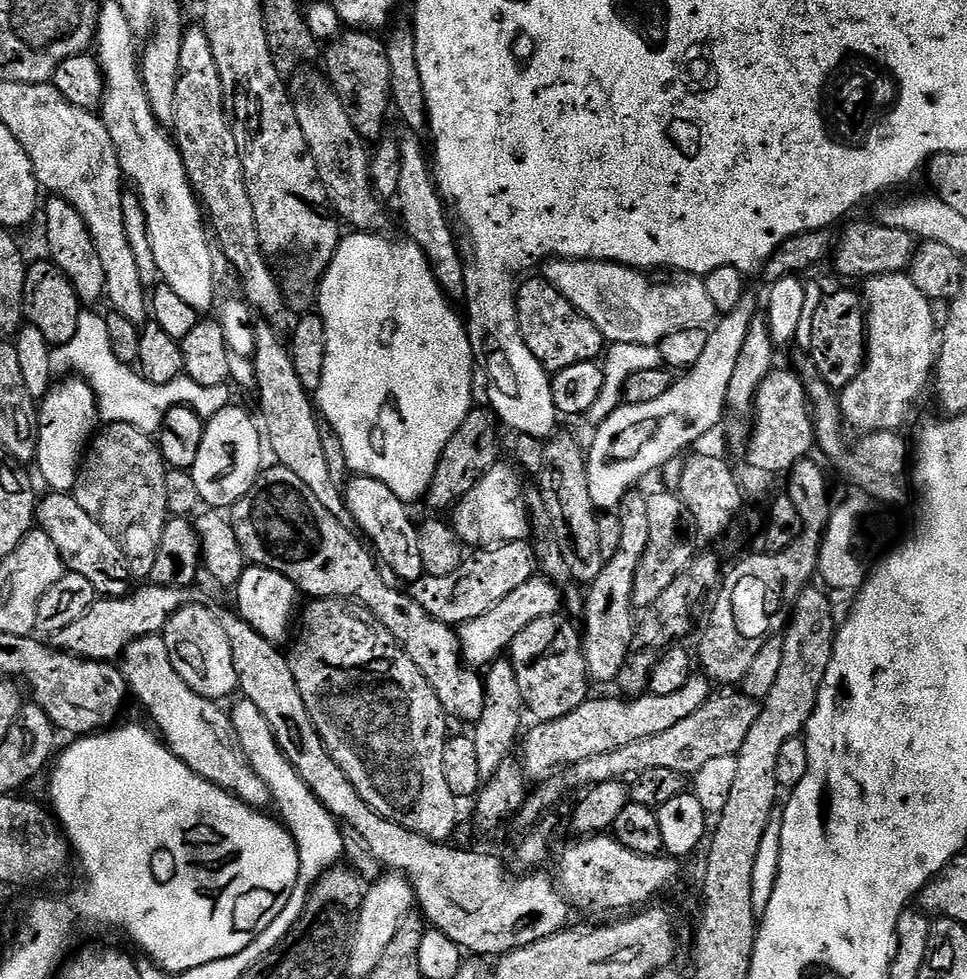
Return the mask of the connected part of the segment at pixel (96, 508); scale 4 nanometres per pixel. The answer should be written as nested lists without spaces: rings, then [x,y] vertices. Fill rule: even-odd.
[[[109,424],[95,433],[94,439],[86,449],[86,455],[80,465],[76,479],[74,495],[78,506],[90,514],[106,530],[122,550],[128,560],[133,577],[144,577],[151,571],[156,551],[160,547],[160,538],[170,519],[166,506],[166,465],[160,445],[151,435],[128,424]]]

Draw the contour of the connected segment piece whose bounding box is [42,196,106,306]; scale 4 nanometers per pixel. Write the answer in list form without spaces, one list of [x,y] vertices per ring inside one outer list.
[[[52,196],[49,201],[49,204],[46,205],[47,203],[45,203],[42,208],[42,216],[44,212],[44,220],[48,223],[44,228],[44,236],[48,239],[49,253],[47,252],[47,255],[53,264],[56,264],[64,271],[64,277],[74,286],[81,305],[96,306],[99,300],[103,301],[105,299],[106,270],[102,270],[102,262],[98,259],[98,250],[94,250],[94,238],[82,218],[82,214],[78,214],[78,210],[74,208],[69,200],[63,200],[61,196]]]

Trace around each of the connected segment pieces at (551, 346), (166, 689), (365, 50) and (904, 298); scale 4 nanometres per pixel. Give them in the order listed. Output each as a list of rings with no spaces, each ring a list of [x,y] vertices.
[[[526,280],[516,289],[514,320],[517,325],[520,323],[520,336],[528,347],[525,348],[527,355],[538,358],[541,366],[552,374],[578,362],[596,360],[606,348],[606,341],[598,326],[581,314],[549,280]]]
[[[154,635],[131,640],[124,647],[124,655],[119,661],[118,667],[124,676],[124,681],[128,683],[129,693],[148,711],[149,718],[153,720],[151,723],[158,729],[164,743],[186,767],[194,770],[194,774],[198,774],[206,782],[226,790],[242,803],[249,804],[251,808],[264,810],[272,804],[272,795],[266,782],[262,782],[262,778],[258,778],[254,766],[250,766],[250,762],[246,758],[246,750],[242,750],[242,742],[238,742],[238,734],[232,725],[231,715],[225,709],[223,712],[216,705],[219,703],[215,699],[198,694],[196,689],[190,687],[188,682],[182,678],[182,674],[178,670],[174,670],[172,649],[166,646],[163,638]]]
[[[344,30],[327,45],[322,56],[322,65],[328,73],[326,79],[338,94],[346,110],[346,118],[365,138],[379,137],[384,128],[388,108],[393,107],[392,83],[390,82],[390,58],[386,54],[386,43],[379,35],[368,30]]]
[[[907,271],[895,272],[894,274],[878,274],[877,276],[869,276],[862,284],[862,295],[866,305],[866,319],[868,321],[868,342],[866,345],[866,355],[864,365],[860,373],[854,378],[854,382],[850,382],[844,388],[839,389],[838,399],[840,401],[840,412],[844,417],[844,423],[849,429],[852,428],[856,434],[867,434],[870,432],[891,432],[893,430],[903,429],[903,424],[907,422],[908,415],[912,412],[912,407],[916,404],[916,399],[924,392],[924,387],[929,387],[930,381],[934,376],[936,366],[936,353],[938,351],[938,320],[936,324],[936,312],[933,301],[926,298],[926,294],[922,294],[922,290],[918,290],[918,286],[914,286],[911,275]]]

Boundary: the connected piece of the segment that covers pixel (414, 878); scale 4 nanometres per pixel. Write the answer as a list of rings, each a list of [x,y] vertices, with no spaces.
[[[239,614],[219,617],[220,630],[228,639],[228,650],[234,662],[236,671],[236,683],[243,699],[249,700],[262,710],[266,722],[270,724],[270,730],[278,742],[280,749],[286,754],[286,758],[298,770],[302,782],[310,786],[310,790],[326,806],[326,810],[345,829],[353,828],[360,835],[362,843],[368,847],[368,852],[380,864],[385,864],[385,869],[399,874],[412,885],[415,903],[424,911],[423,919],[433,929],[448,935],[457,946],[468,954],[475,954],[485,958],[499,958],[505,952],[513,952],[515,948],[530,946],[530,942],[542,942],[542,938],[550,938],[550,934],[558,934],[563,928],[569,927],[568,912],[570,905],[563,892],[560,891],[557,881],[552,880],[544,873],[544,870],[532,870],[526,876],[520,876],[515,880],[508,872],[500,869],[500,860],[496,856],[487,856],[484,852],[467,852],[464,848],[451,848],[451,843],[436,843],[417,832],[411,832],[400,824],[390,822],[379,816],[369,804],[354,790],[350,778],[346,778],[344,771],[334,762],[334,758],[328,753],[328,747],[322,742],[306,706],[302,702],[302,694],[298,690],[298,682],[294,682],[294,674],[288,665],[288,657],[277,645],[268,641],[256,629]]]

